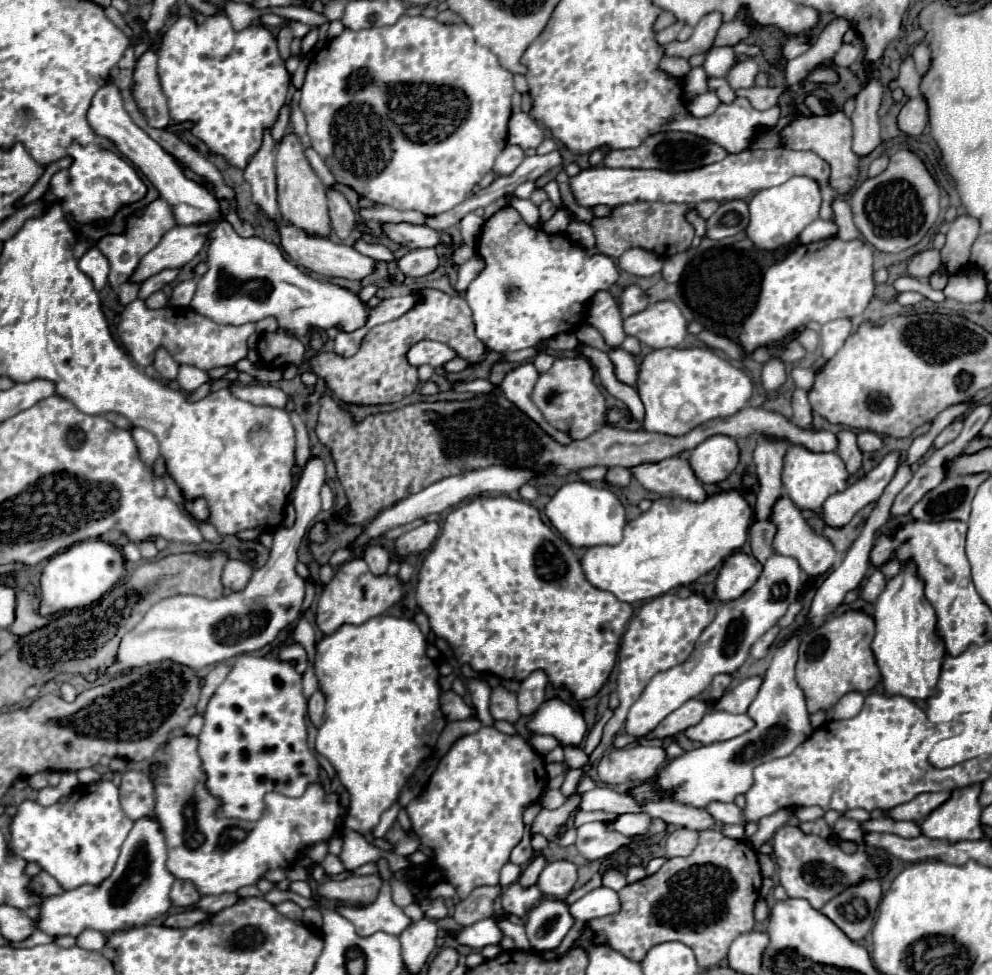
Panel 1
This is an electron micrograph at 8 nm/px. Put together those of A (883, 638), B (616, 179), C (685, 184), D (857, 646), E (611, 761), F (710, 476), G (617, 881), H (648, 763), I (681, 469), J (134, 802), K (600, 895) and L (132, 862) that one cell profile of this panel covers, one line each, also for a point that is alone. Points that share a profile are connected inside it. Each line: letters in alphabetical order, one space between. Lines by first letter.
A
B C
D
E H
F
G
I
J
K
L

